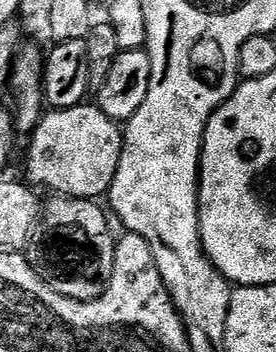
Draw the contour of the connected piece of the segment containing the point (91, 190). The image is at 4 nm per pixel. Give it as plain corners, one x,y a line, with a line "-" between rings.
95,103
49,111
41,116
40,125
30,133
29,140
27,179
33,185
45,184
49,193
79,200
96,200
112,187
122,158
124,134
121,125
106,118

